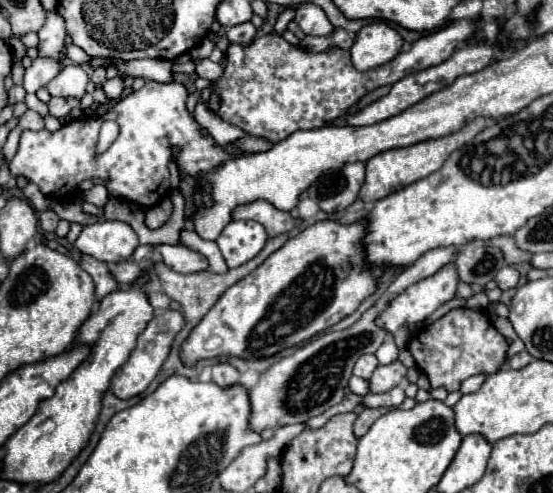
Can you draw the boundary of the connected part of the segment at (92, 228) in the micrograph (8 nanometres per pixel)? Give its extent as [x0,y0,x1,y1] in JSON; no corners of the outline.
[75,220,139,262]

